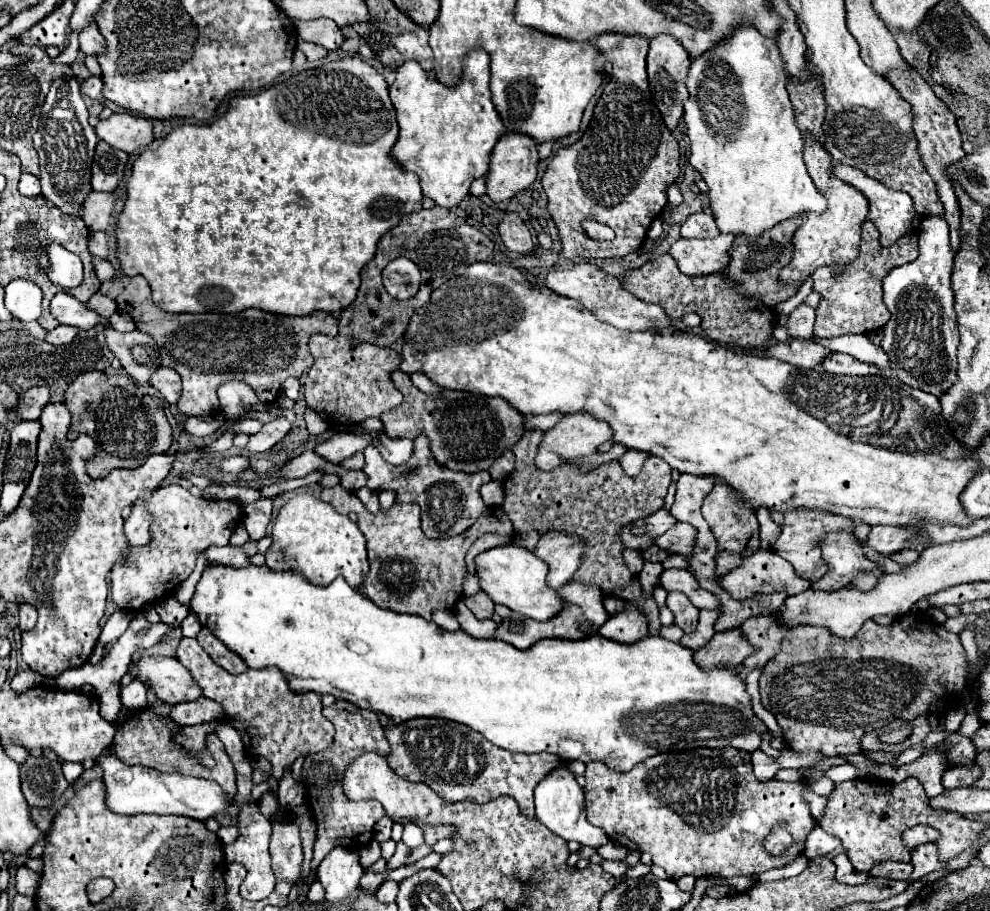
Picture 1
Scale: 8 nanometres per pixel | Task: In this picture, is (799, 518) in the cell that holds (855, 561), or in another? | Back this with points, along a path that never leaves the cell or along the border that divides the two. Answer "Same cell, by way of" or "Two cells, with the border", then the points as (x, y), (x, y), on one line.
Two cells, with the border (811, 584), (819, 581), (827, 571), (827, 563), (823, 560), (819, 546), (821, 536), (835, 530), (851, 532)

